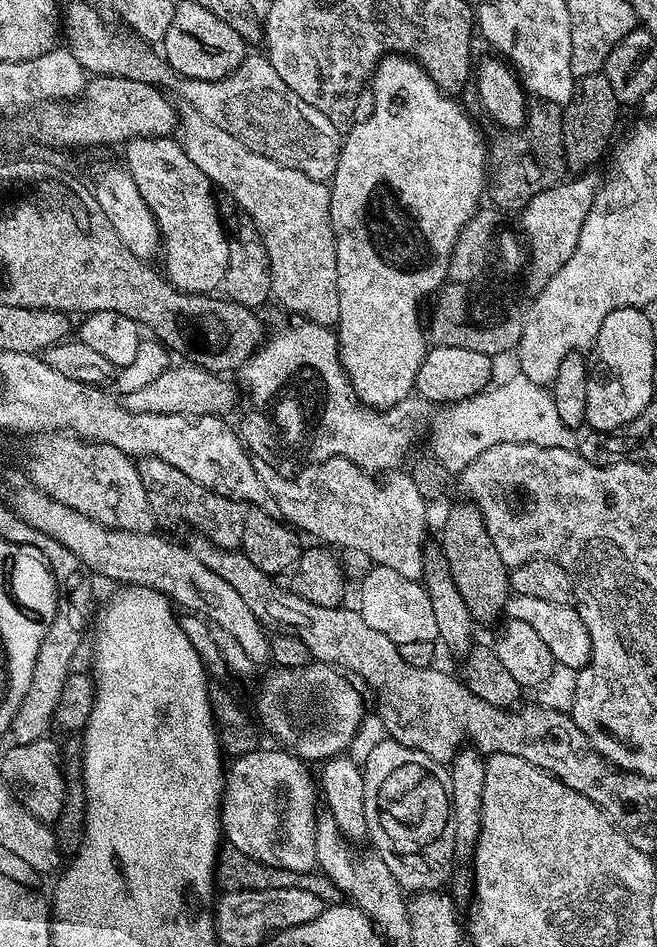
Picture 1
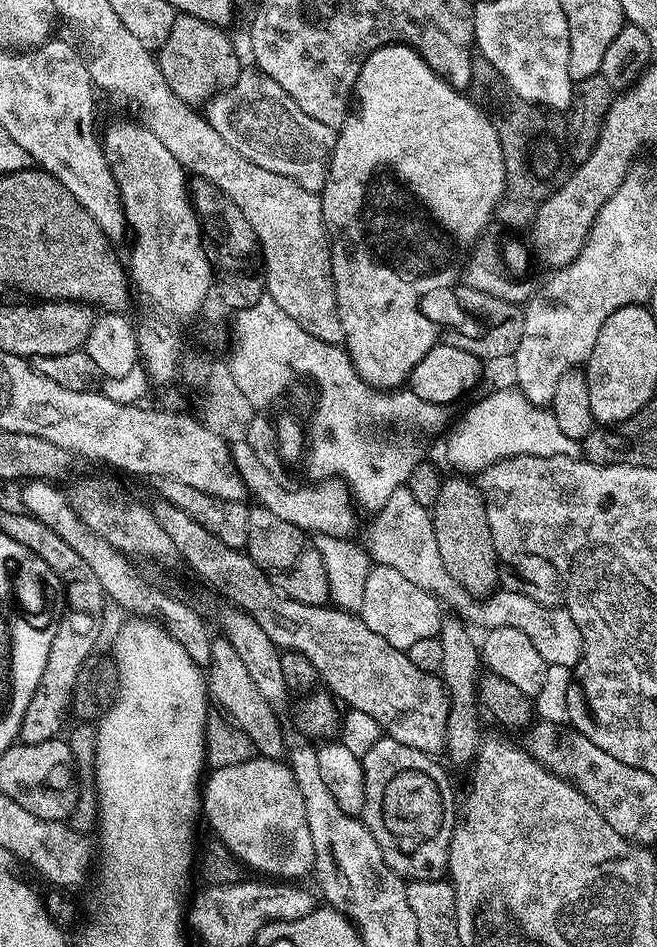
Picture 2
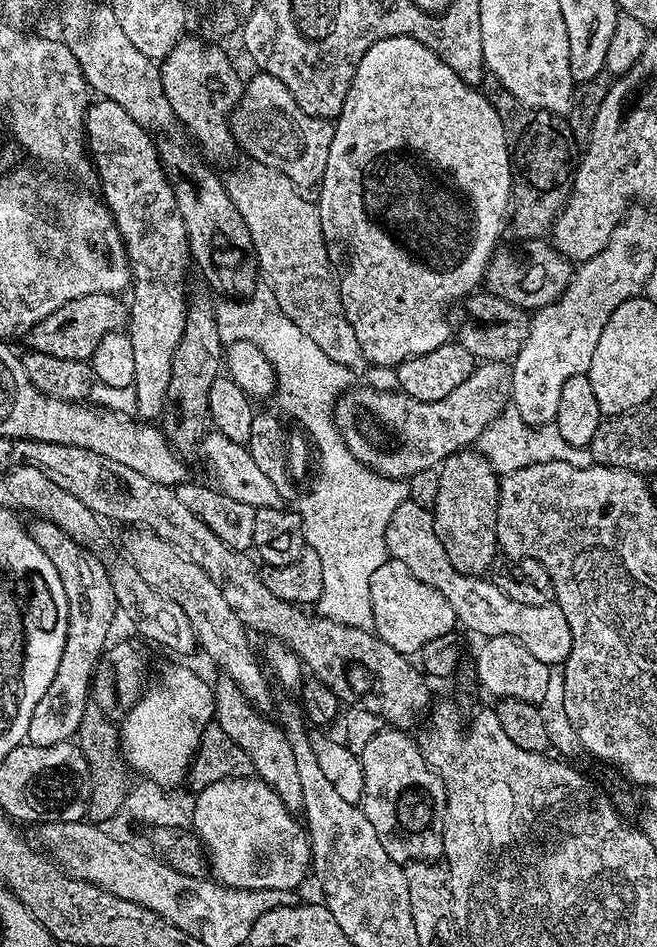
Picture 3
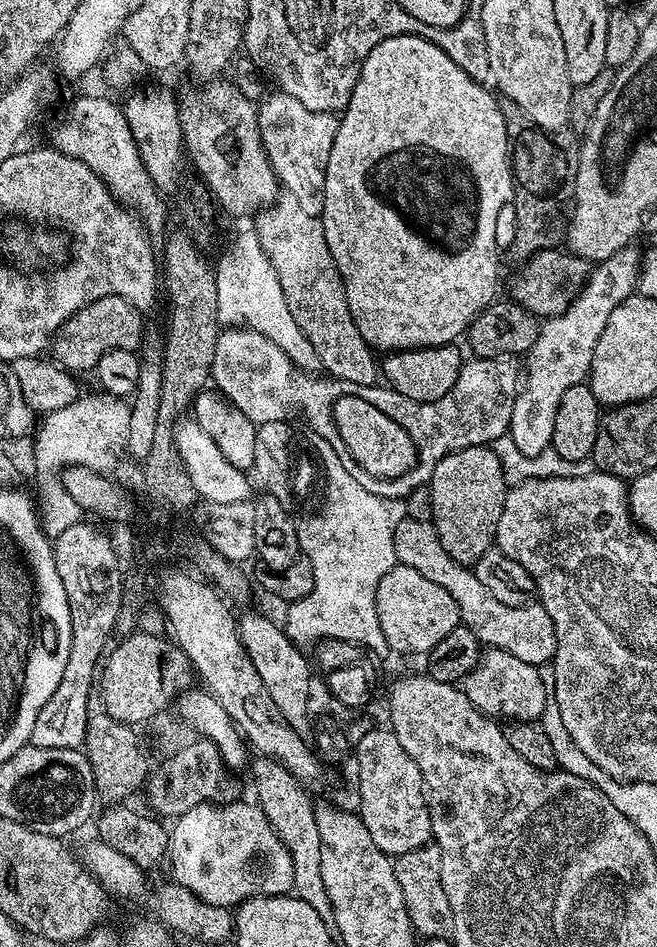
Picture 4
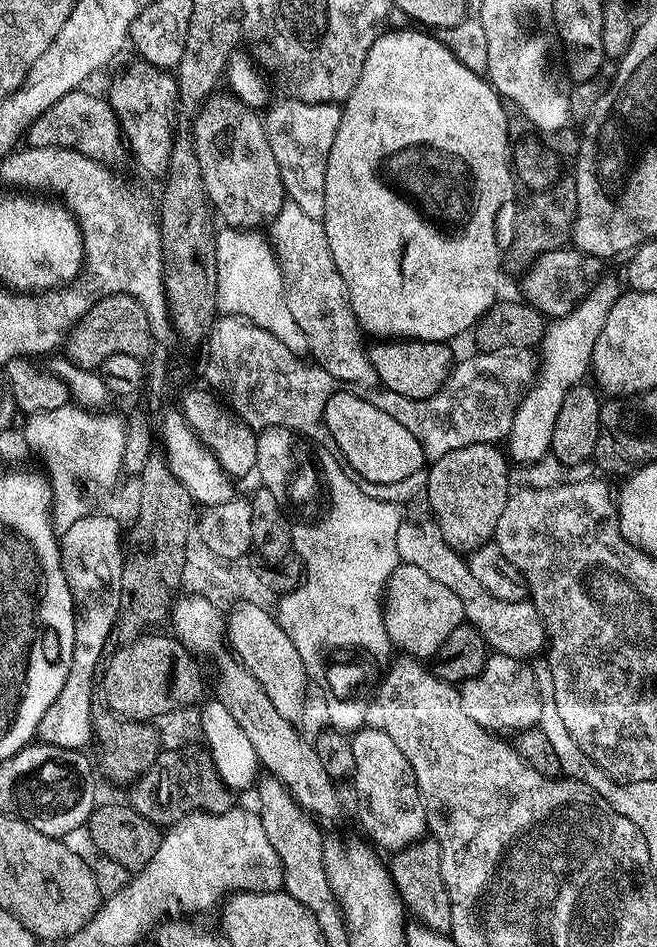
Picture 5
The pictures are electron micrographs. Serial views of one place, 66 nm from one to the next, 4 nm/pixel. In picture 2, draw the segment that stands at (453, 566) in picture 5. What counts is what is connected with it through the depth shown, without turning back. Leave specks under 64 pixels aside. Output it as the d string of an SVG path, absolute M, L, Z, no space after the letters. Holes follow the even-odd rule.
M407 486L394 490L385 505L380 507L368 524L368 540L366 547L369 557L376 564L390 566L390 570L398 570L414 586L422 586L430 595L435 596L441 605L448 604L457 617L463 618L469 625L477 624L480 630L510 626L514 630L522 630L530 642L538 649L538 654L549 666L556 670L575 669L582 655L582 634L570 618L567 608L563 606L548 607L532 601L524 594L497 590L490 596L477 598L470 596L454 578L450 578L450 570L442 566L442 558L438 554L438 538L434 534L432 513L418 498L414 498Z

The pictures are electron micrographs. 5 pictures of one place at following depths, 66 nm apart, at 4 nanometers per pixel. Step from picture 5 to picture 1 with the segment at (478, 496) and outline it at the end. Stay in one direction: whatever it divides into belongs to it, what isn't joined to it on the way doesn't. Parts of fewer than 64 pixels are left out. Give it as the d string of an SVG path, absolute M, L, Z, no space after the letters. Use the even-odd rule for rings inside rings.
M471 502L464 504L456 504L449 510L438 546L450 566L454 586L458 586L458 594L462 594L466 610L470 610L473 621L477 625L492 624L499 616L505 615L508 607L510 570L503 564L486 530L485 513L479 512Z

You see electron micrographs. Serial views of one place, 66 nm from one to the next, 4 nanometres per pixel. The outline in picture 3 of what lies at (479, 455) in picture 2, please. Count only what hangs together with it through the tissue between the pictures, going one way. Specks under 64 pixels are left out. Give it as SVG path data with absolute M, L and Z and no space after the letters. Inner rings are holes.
M515 410L501 412L500 416L486 426L478 441L478 451L500 476L522 470L526 466L534 466L538 462L566 462L579 468L591 468L594 463L591 447L570 446L568 442L563 441L562 434L558 434L554 426L532 428L526 422L522 422Z

